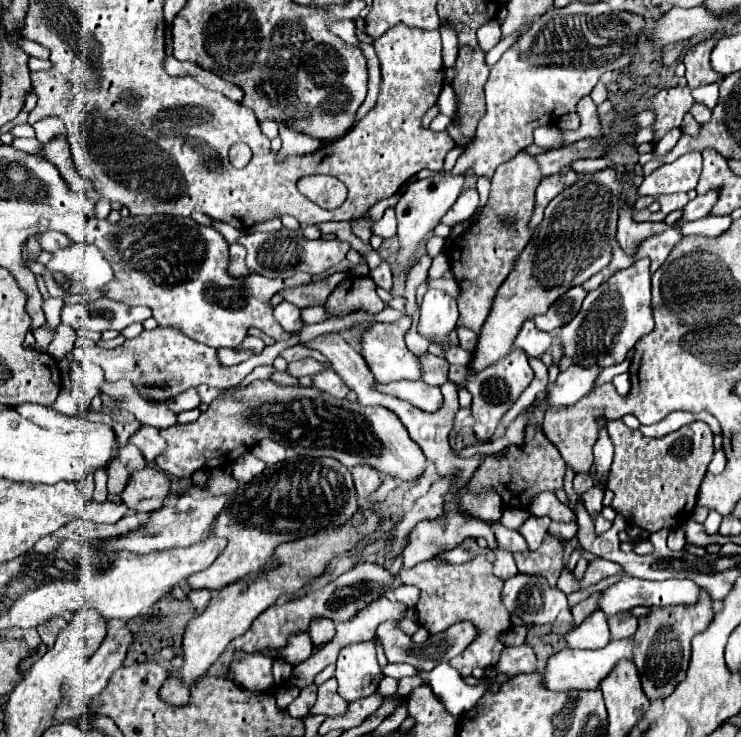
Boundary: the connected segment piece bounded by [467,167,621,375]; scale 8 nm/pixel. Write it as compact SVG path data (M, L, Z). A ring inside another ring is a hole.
M613 167L581 175L547 205L545 217L535 229L533 239L519 253L509 277L497 289L489 317L485 319L485 325L477 337L475 353L467 365L469 375L475 375L509 355L523 321L545 313L549 305L573 285L581 285L609 265L619 207L621 183Z

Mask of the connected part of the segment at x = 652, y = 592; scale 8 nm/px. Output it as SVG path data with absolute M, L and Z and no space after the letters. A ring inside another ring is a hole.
M625 575L621 581L607 587L597 609L607 617L629 611L635 605L665 607L665 605L691 605L699 597L699 587L693 581L643 581Z

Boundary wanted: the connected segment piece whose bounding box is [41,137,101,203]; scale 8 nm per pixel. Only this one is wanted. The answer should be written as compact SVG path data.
M59 137L59 139L53 139L49 141L49 145L43 145L41 149L41 157L47 159L49 163L53 163L61 177L67 181L67 185L73 189L73 191L85 191L89 199L93 199L95 203L101 199L101 195L91 189L91 185L77 173L75 165L73 165L73 159L71 159L71 151L69 151L69 143L65 137Z

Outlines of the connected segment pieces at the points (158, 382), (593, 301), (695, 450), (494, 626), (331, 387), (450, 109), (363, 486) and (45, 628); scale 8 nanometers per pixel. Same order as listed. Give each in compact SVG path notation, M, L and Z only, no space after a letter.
M389 306L375 315L369 315L365 312L357 312L353 315L346 316L342 319L327 319L325 321L304 325L297 335L289 338L287 341L276 341L273 345L266 346L260 354L251 356L251 359L235 365L235 367L225 367L217 359L217 349L211 349L207 345L201 345L181 333L179 329L163 329L157 327L153 331L143 331L135 339L127 339L121 347L115 349L101 349L101 347L91 347L85 349L85 361L95 363L105 371L105 381L115 383L119 379L127 379L135 385L139 395L143 399L151 401L167 401L171 397L177 397L189 387L199 387L199 385L209 385L209 387L233 387L239 385L255 367L259 365L272 365L273 359L287 347L304 343L314 339L319 335L326 335L332 332L341 332L350 329L354 325L366 325L372 321L392 323L402 317L401 311L395 310Z
M639 259L629 269L615 273L597 291L591 291L575 319L559 329L559 337L563 341L565 353L573 355L575 363L585 367L609 367L621 363L639 337L649 331L653 331L651 273L649 259Z
M621 419L609 421L607 429L609 429L609 437L613 441L613 447L615 447L613 465L609 469L607 483L605 483L605 487L615 493L613 509L617 513L621 513L627 519L627 523L637 525L649 533L685 525L685 521L689 521L689 517L693 515L699 483L705 477L707 465L713 457L713 433L711 433L709 425L703 421L695 421L691 425L681 427L679 431L659 437L659 439L649 439L641 431L629 429Z
M477 555L475 559L463 565L449 565L443 559L429 559L429 561L417 563L411 569L401 569L399 575L403 583L419 587L421 597L415 605L417 623L425 627L431 635L445 631L449 625L453 625L453 621L467 619L477 623L477 629L481 631L481 635L461 655L449 661L451 667L455 667L461 675L467 677L471 675L475 667L487 669L497 665L499 655L503 651L503 645L497 641L497 635L507 631L511 627L511 621L509 621L509 611L505 609L501 601L503 581L493 575L493 565L485 555Z
M325 369L321 373L317 373L313 377L313 387L317 387L319 391L331 393L337 399L345 399L349 393L349 387L341 381L341 377L337 377L337 373L333 369Z
M443 85L441 95L439 95L439 101L437 101L439 111L445 113L447 117L451 117L455 113L455 103L457 103L457 99L455 99L455 93L453 93L451 85Z
M357 465L351 471L353 471L353 481L355 481L355 487L357 487L357 495L361 499L369 497L381 485L381 475L373 467Z
M53 617L51 621L45 621L41 625L37 625L37 631L41 635L41 643L47 645L47 649L53 647L53 641L57 639L57 633L67 625L67 621L63 617Z

